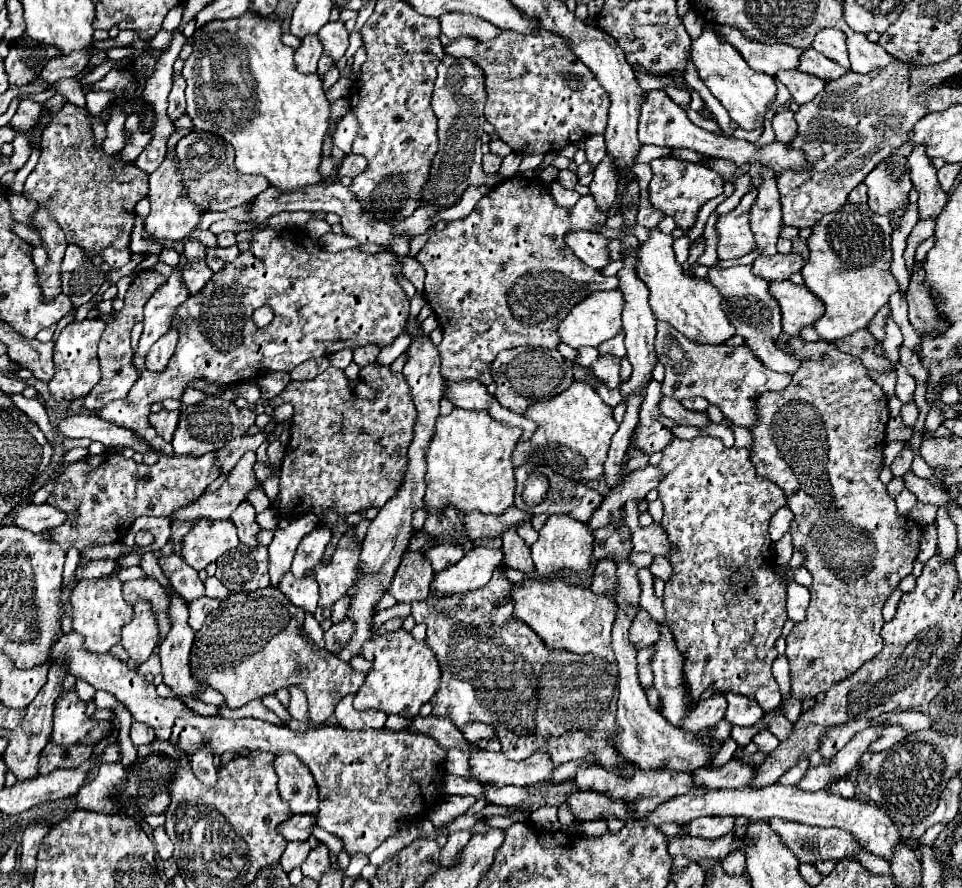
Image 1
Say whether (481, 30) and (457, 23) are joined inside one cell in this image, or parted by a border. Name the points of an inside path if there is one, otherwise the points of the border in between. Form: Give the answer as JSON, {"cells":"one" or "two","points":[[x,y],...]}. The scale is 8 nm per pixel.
{"cells":"one","points":[[469,25]]}

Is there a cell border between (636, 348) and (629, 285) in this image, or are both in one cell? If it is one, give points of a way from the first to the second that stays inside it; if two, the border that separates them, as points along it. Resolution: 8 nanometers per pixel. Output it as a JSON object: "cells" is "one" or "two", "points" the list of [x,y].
{"cells":"one","points":[[632,318]]}

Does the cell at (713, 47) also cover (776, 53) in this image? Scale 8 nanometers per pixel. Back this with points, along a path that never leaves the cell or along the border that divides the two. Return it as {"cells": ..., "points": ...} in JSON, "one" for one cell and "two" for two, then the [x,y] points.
{"cells":"two","points":[[704,29],[714,29],[724,41],[732,44],[733,48],[736,48],[737,52],[741,53],[745,62],[753,70],[766,72],[774,77]]}

